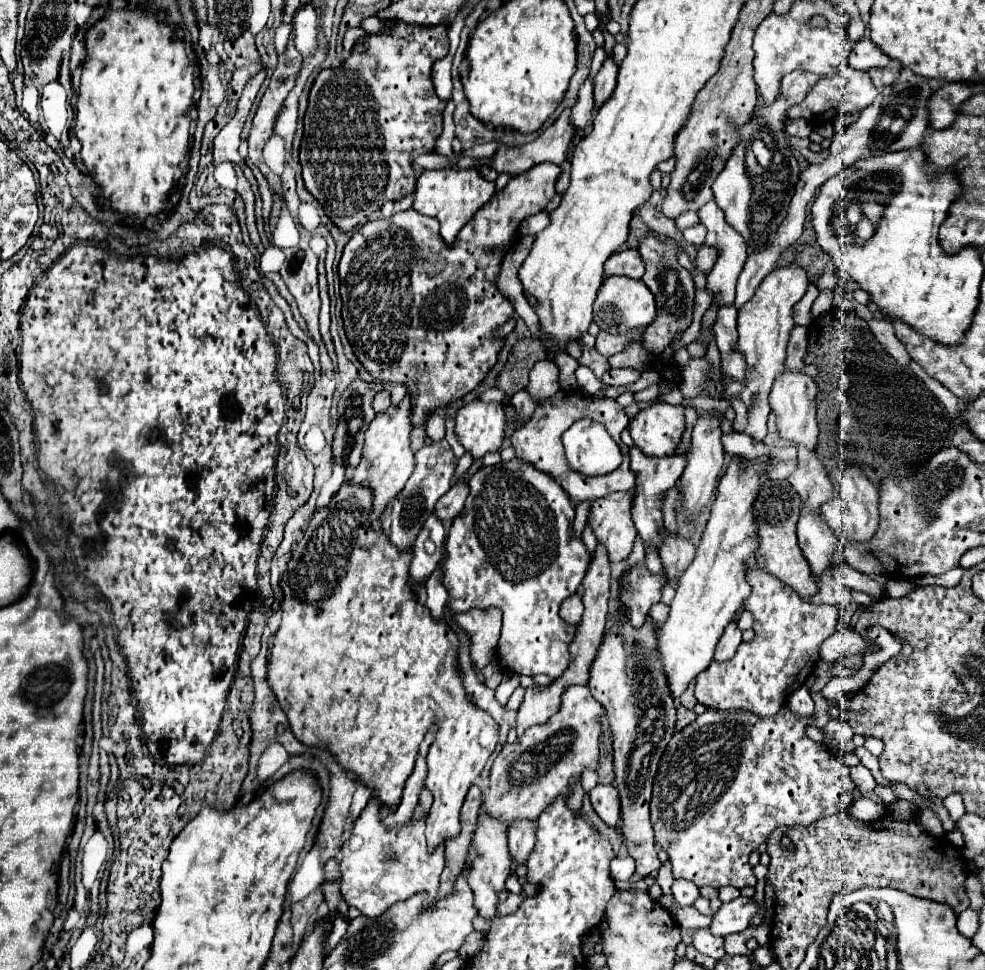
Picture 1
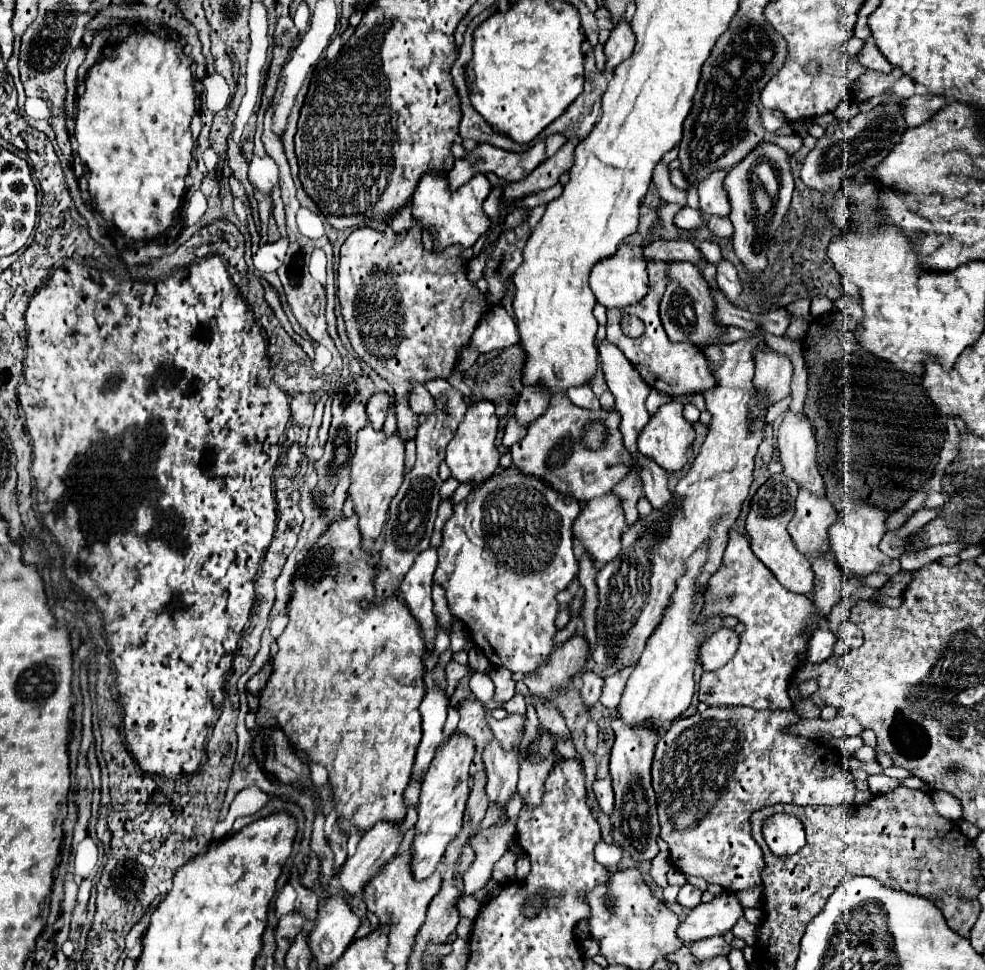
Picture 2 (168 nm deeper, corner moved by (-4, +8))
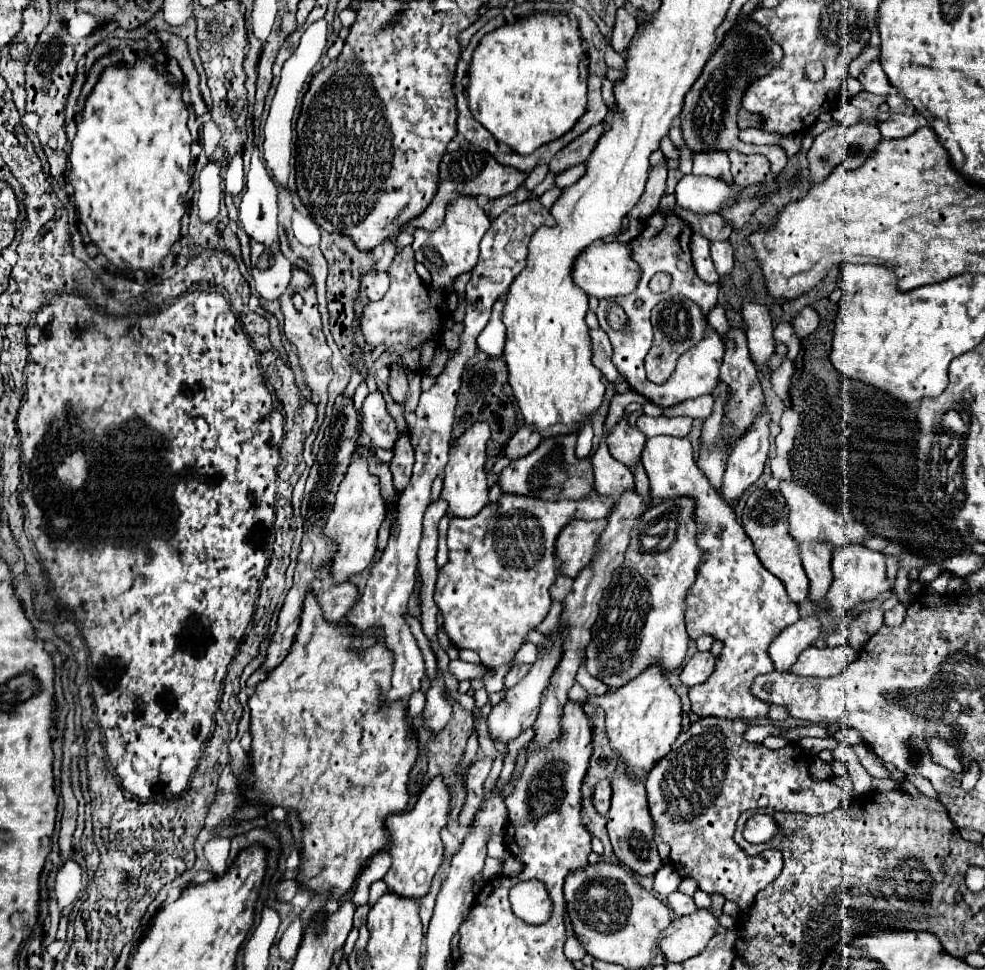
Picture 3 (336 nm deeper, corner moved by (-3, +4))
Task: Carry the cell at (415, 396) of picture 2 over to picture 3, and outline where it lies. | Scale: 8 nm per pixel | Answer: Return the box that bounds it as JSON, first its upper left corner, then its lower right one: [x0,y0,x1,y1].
[389,363,407,405]

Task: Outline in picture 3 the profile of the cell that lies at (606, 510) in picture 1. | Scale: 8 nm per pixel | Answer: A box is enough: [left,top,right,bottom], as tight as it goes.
[557,518,608,579]

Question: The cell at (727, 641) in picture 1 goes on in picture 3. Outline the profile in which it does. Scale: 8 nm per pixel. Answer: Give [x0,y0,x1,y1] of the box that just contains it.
[681,653,715,687]

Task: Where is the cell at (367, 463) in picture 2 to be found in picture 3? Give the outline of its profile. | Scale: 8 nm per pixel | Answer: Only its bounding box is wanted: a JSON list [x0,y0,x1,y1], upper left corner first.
[323,445,385,585]

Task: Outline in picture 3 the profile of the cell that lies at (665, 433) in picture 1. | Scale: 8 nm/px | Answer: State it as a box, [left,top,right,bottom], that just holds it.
[643,437,799,719]

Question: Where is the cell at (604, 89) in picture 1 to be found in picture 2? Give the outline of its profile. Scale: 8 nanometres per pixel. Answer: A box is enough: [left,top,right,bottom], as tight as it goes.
[604,19,634,77]

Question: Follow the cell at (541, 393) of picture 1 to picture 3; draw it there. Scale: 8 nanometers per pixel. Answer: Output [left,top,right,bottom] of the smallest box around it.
[505,427,541,459]

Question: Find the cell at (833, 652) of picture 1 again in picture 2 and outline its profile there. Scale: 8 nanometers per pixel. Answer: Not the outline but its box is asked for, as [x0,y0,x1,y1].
[808,627,838,663]

